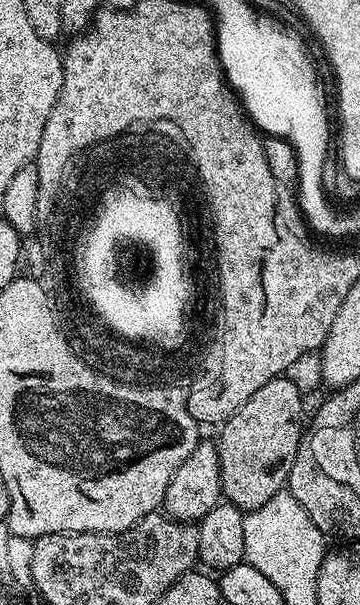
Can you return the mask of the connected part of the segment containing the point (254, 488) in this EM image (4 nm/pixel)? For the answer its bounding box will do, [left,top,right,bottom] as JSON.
[216,375,304,511]

